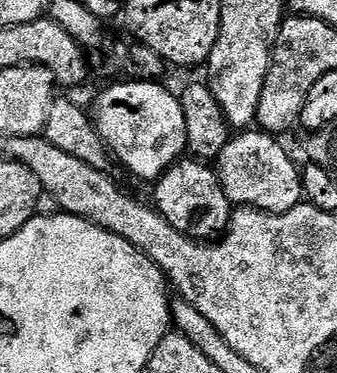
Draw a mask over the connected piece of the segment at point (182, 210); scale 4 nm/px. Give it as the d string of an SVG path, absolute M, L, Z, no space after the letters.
M184 157L160 179L154 180L153 187L155 210L169 221L169 225L173 225L173 229L177 229L177 233L196 241L215 241L227 232L233 205L229 197L225 197L225 189L214 166L194 157Z

